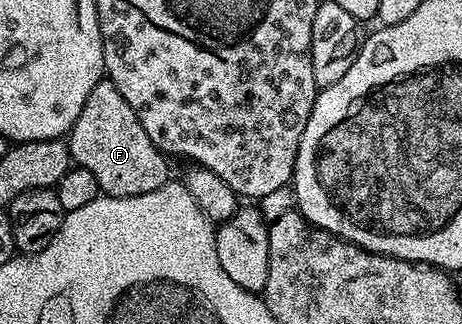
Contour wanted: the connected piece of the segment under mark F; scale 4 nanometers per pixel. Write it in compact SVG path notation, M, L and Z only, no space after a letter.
M108 80L98 82L88 100L84 100L84 108L80 108L80 116L76 116L76 124L70 129L68 145L73 165L88 168L96 176L99 191L107 198L156 192L156 188L171 181L167 155L148 140L140 116L120 96L120 88Z

